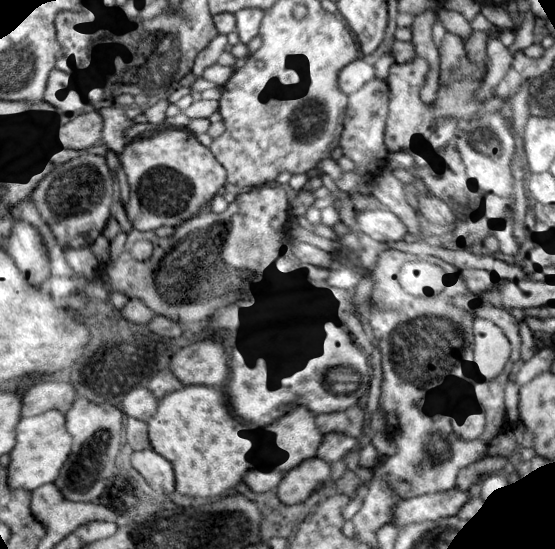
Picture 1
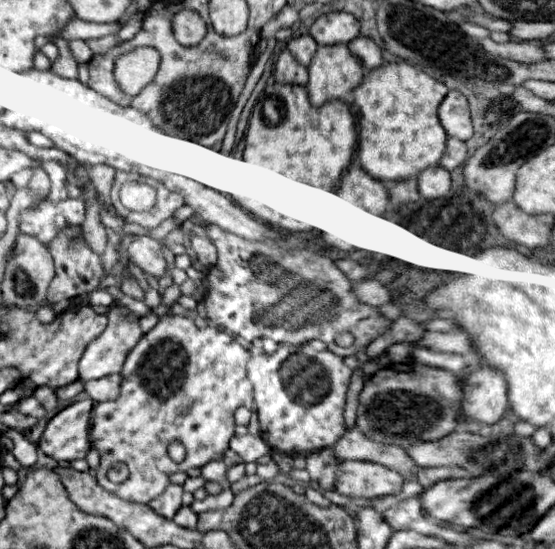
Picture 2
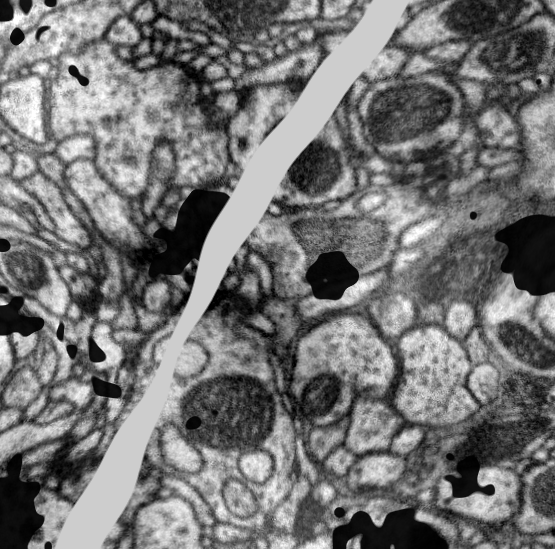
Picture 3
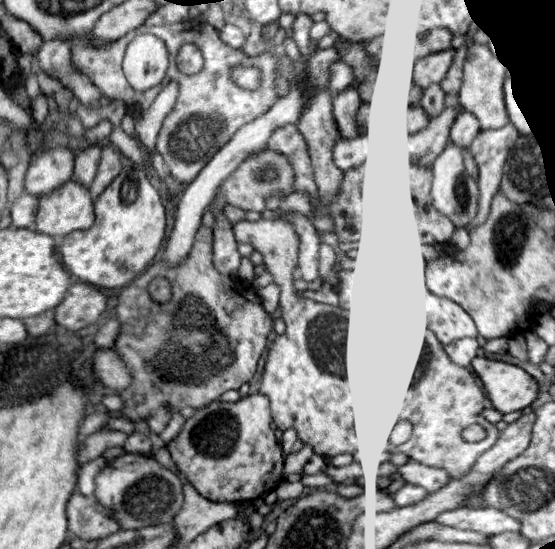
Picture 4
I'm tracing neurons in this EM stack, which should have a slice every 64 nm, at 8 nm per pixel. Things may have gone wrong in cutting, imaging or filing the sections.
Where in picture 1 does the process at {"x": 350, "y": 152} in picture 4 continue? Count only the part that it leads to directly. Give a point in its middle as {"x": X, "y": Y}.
{"x": 492, "y": 209}

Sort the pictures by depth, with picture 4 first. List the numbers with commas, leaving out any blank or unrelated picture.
4, 2, 1, 3

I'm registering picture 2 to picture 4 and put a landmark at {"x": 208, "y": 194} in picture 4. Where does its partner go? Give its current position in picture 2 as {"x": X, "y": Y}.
{"x": 186, "y": 196}

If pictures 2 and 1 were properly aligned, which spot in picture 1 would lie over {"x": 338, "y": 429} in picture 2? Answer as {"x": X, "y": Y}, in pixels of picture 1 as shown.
{"x": 119, "y": 159}

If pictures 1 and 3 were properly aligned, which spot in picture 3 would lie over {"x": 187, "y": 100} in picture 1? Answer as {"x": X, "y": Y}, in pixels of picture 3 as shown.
{"x": 224, "y": 54}

